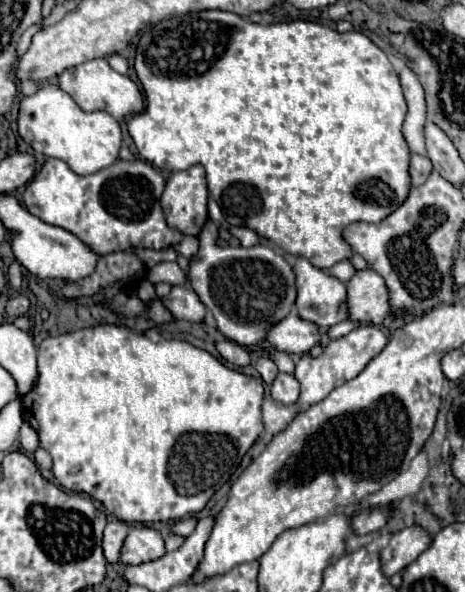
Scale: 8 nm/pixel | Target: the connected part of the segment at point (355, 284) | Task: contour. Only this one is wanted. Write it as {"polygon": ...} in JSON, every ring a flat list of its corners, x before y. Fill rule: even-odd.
{"polygon":[[356,271,346,283,348,293,348,321,380,325,390,311,388,291,384,279,372,271]]}

